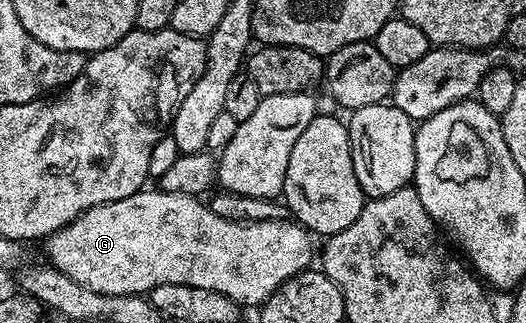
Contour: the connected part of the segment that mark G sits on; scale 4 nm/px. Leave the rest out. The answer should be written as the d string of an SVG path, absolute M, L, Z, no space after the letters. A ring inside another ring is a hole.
M140 190L129 198L121 198L117 202L105 202L101 206L93 206L82 212L73 222L69 222L69 226L65 226L46 237L45 245L47 244L47 256L51 259L48 260L50 267L61 270L61 274L69 274L69 278L73 278L73 282L81 282L81 286L89 286L89 290L97 290L97 294L141 296L150 294L157 286L165 286L165 282L177 282L181 286L201 286L201 290L217 290L217 294L225 294L225 298L231 298L240 306L247 306L247 304L262 306L285 281L293 278L299 272L308 271L312 267L311 240L313 241L313 236L298 222L292 222L290 219L248 220L246 224L229 222L229 218L221 218L221 214L213 214L213 210L202 199L185 194L169 194L162 190L147 191Z

